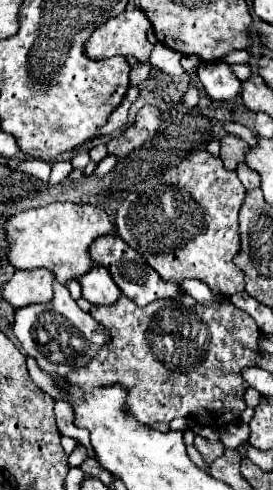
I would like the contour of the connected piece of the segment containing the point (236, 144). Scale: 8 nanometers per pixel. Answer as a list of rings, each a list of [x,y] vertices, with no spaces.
[[[225,135],[221,139],[221,161],[229,171],[235,171],[237,163],[243,161],[243,155],[249,151],[249,145],[235,135]]]

